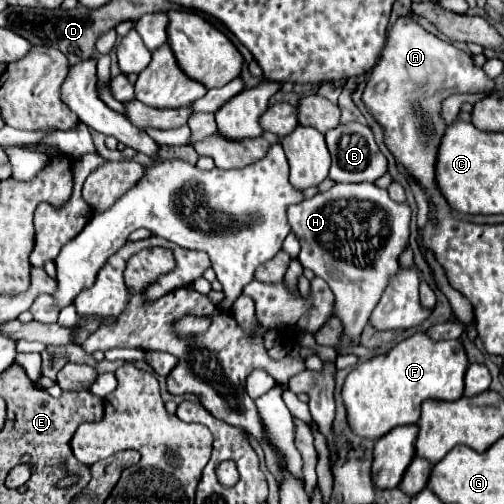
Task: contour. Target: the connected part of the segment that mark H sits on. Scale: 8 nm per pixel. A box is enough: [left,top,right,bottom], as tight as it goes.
[288,183,410,347]

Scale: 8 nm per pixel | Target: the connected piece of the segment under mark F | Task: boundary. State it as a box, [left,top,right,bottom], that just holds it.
[342,331,468,439]

